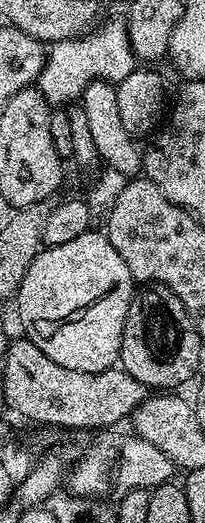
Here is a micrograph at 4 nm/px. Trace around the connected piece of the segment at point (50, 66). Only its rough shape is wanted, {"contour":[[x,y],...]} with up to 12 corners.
{"contour":[[106,19],[47,48],[38,89],[79,100],[93,79],[138,67],[127,22]]}

